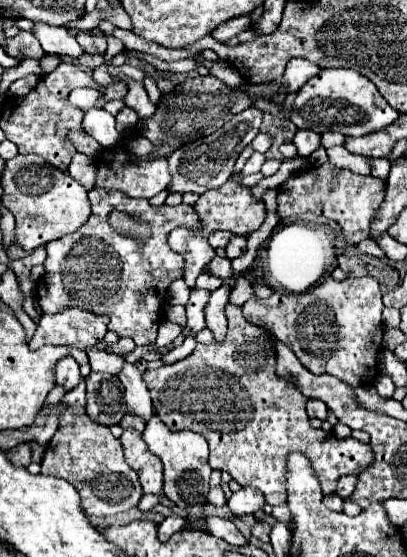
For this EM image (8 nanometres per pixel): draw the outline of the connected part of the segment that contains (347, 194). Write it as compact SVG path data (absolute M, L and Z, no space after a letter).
M324 162L322 166L310 168L300 176L294 176L278 186L278 218L290 218L302 212L314 212L322 214L330 220L336 220L344 234L348 244L358 244L360 240L370 236L372 222L378 214L380 204L384 202L386 182L374 176L362 176L354 174L350 170L338 170L330 162Z

